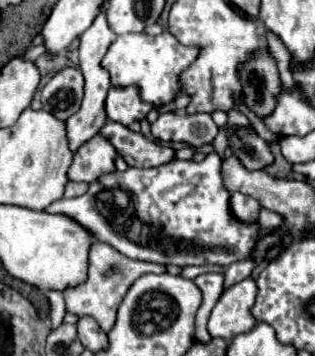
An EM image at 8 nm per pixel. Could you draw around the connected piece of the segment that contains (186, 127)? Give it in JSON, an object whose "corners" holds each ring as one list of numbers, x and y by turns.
{"corners":[[162,113,152,123,154,139,162,143,188,143,192,147,202,147,212,143,218,135,218,127,208,113,200,115,178,115,178,113]]}

